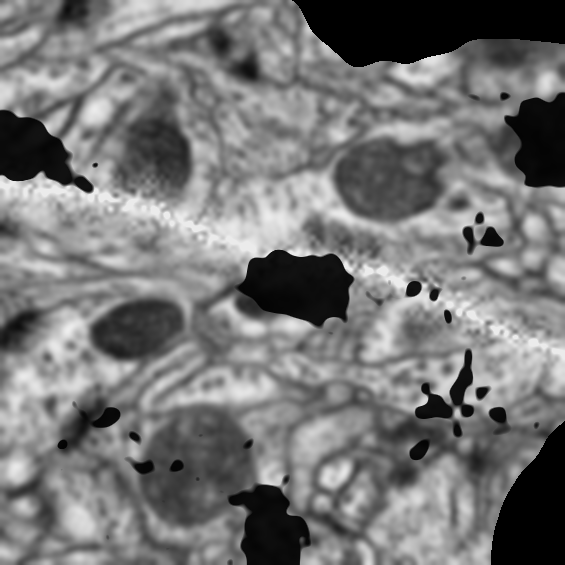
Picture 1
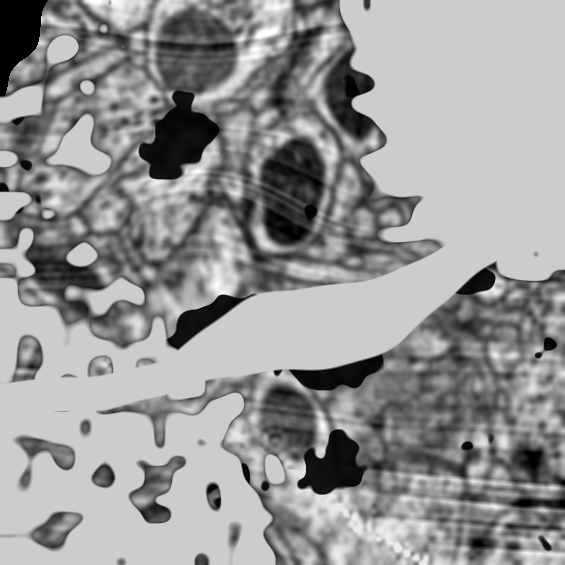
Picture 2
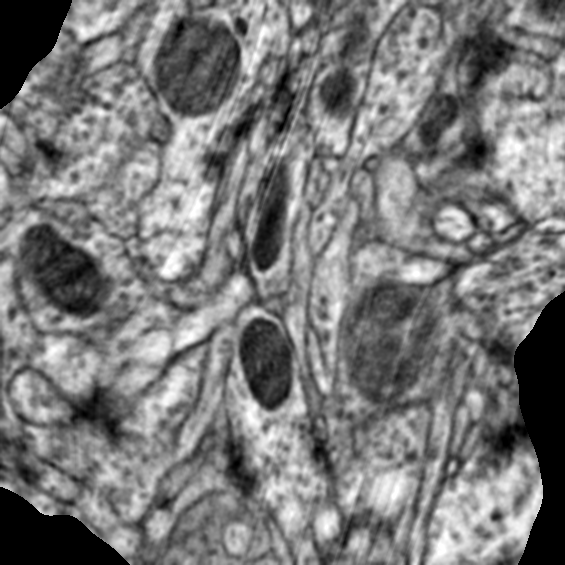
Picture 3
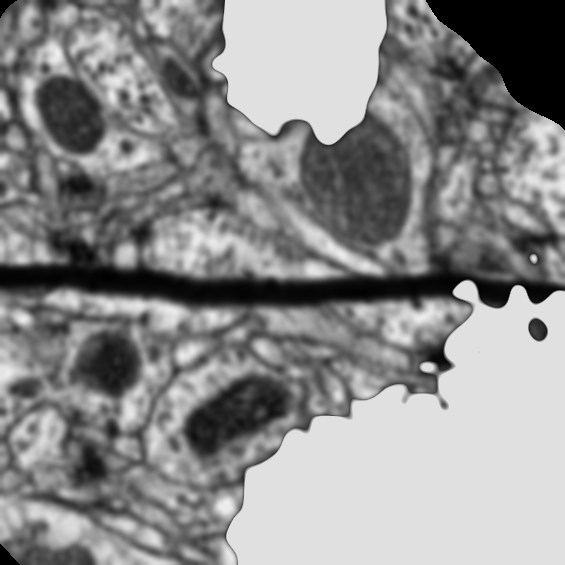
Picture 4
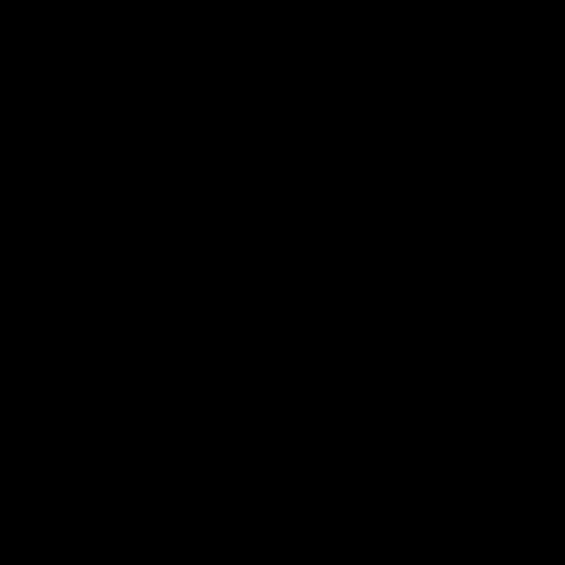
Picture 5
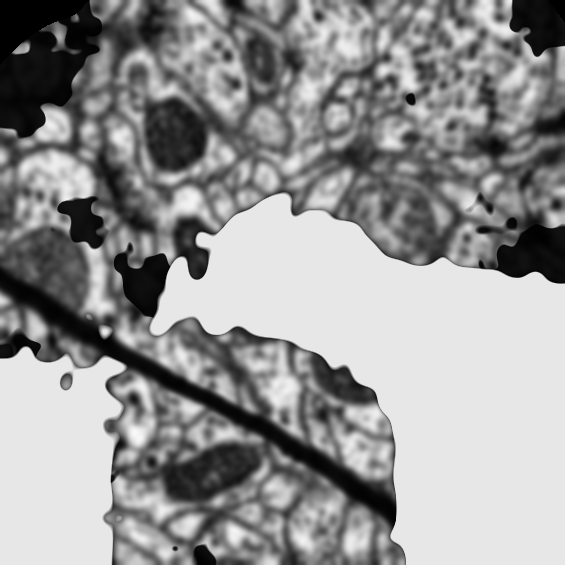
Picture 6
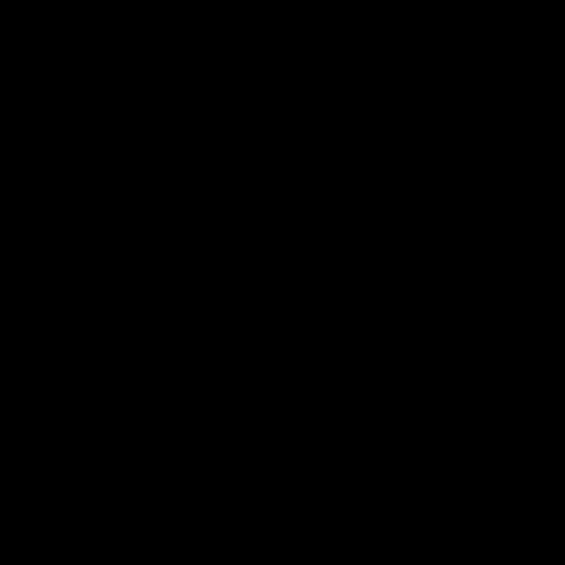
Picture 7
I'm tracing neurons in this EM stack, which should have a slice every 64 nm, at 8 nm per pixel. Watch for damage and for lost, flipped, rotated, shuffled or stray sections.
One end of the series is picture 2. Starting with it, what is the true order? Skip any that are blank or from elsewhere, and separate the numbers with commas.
2, 6, 3, 1, 4

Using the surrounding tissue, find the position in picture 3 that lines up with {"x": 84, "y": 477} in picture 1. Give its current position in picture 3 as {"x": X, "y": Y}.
{"x": 354, "y": 466}

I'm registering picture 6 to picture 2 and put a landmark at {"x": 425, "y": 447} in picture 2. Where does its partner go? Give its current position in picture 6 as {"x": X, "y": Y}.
{"x": 420, "y": 240}

